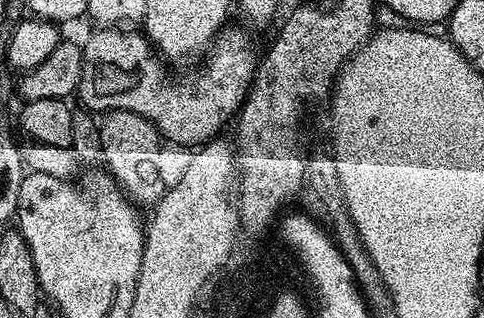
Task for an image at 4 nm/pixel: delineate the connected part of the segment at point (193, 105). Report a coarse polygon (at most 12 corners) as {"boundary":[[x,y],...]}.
{"boundary":[[227,27],[201,78],[166,77],[144,34],[82,44],[78,104],[133,112],[191,148],[238,112],[257,66]]}

